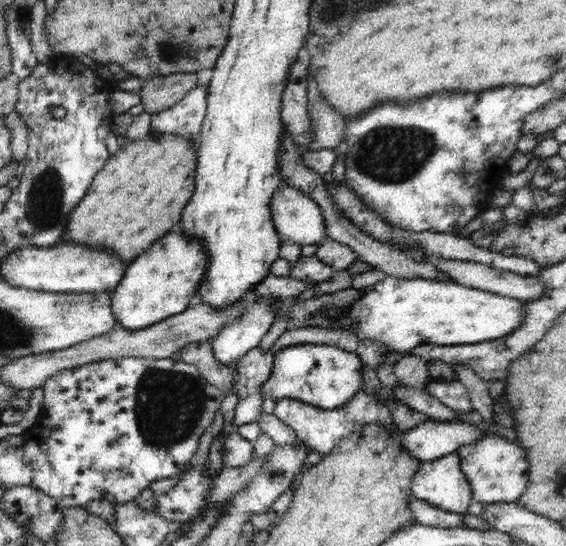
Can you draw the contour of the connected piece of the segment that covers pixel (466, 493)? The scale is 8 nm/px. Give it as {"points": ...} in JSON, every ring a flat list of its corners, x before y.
{"points":[[457,452,449,453,439,459,421,462,411,480,412,495,419,500,428,501,429,505,447,512,467,514,473,502,473,490,465,474,461,472,461,460]]}

